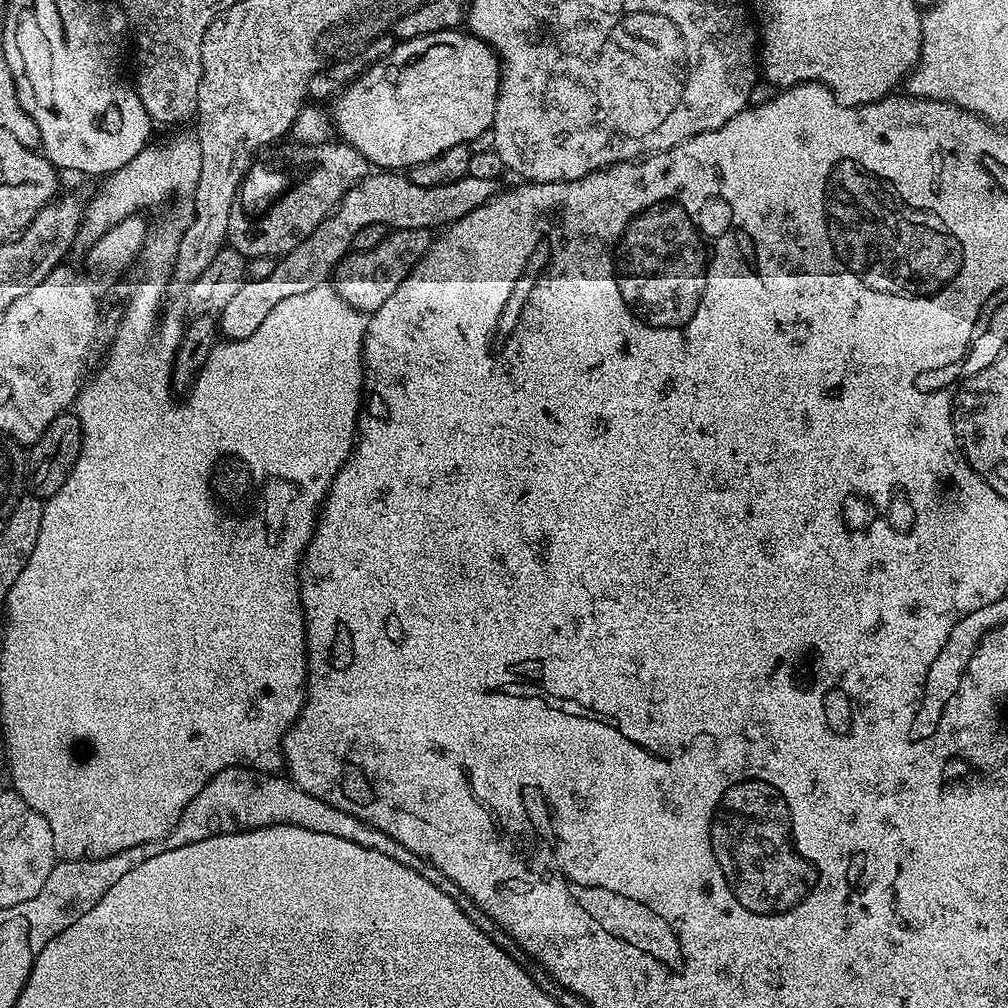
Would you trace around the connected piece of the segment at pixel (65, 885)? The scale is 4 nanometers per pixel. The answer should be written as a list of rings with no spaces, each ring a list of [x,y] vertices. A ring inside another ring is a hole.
[[[155,840],[152,844],[134,846],[125,852],[119,852],[117,856],[107,856],[104,860],[60,860],[53,866],[50,876],[46,879],[48,888],[42,888],[34,896],[34,904],[30,906],[30,898],[22,902],[22,908],[32,908],[32,914],[48,914],[48,908],[42,906],[64,906],[66,908],[66,924],[68,921],[78,918],[81,914],[92,914],[94,911],[99,916],[104,916],[104,904],[100,901],[100,888],[108,892],[108,884],[112,884],[112,876],[124,876],[124,868],[128,864],[144,864],[148,856],[156,856],[156,852],[164,852],[164,841]]]

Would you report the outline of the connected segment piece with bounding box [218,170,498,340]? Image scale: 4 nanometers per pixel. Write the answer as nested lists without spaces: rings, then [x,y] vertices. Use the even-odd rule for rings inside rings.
[[[373,171],[364,180],[359,180],[340,199],[339,208],[322,221],[318,230],[314,230],[314,234],[310,234],[310,238],[306,238],[306,242],[298,242],[298,246],[294,246],[294,250],[290,250],[275,261],[274,270],[267,278],[245,279],[242,290],[236,291],[234,299],[218,313],[218,328],[223,339],[250,338],[250,334],[254,334],[254,330],[258,330],[258,326],[262,326],[263,320],[270,318],[270,310],[274,310],[274,306],[286,302],[286,298],[295,298],[297,294],[307,294],[309,290],[314,290],[320,284],[328,284],[333,279],[336,267],[344,261],[349,252],[353,251],[354,234],[358,234],[358,230],[363,230],[371,224],[384,224],[389,230],[397,228],[440,230],[458,222],[458,218],[464,218],[466,214],[470,214],[470,210],[478,210],[478,206],[485,204],[491,196],[496,195],[497,191],[497,181],[490,178],[474,178],[467,175],[458,178],[458,182],[450,182],[446,186],[418,186],[414,181],[409,180],[407,175],[401,174],[399,171]]]

